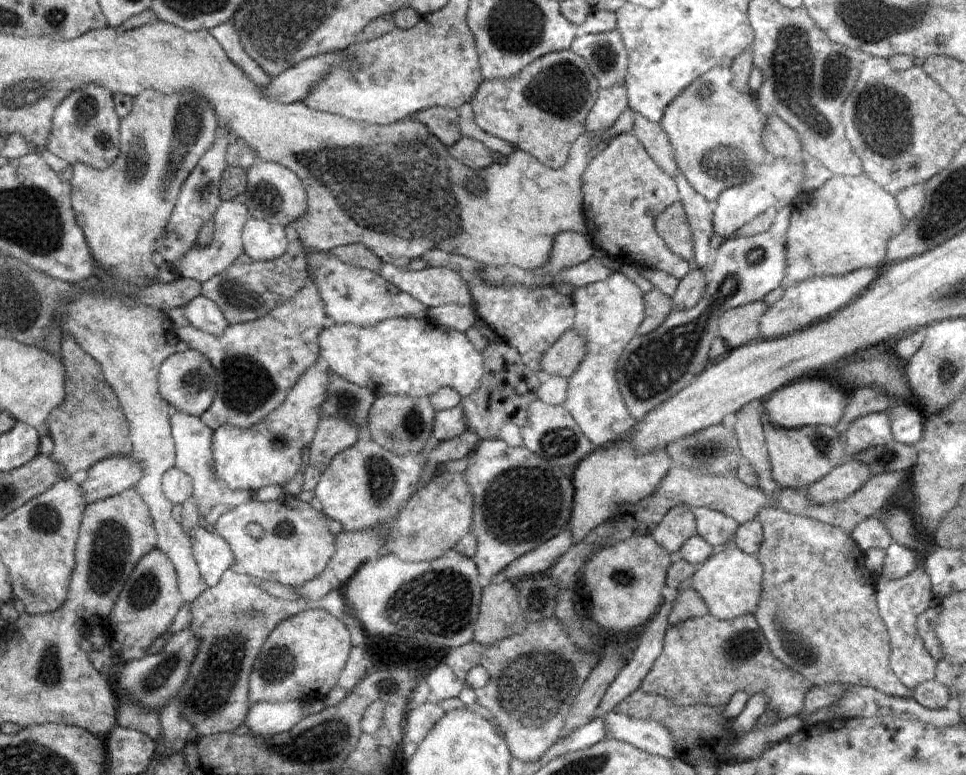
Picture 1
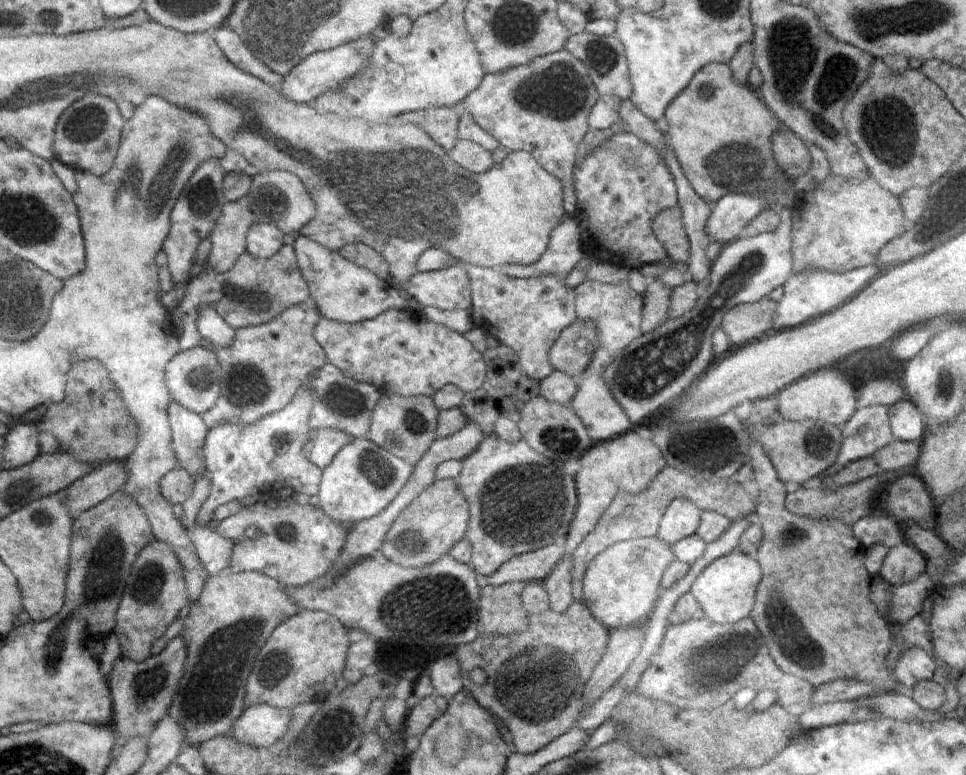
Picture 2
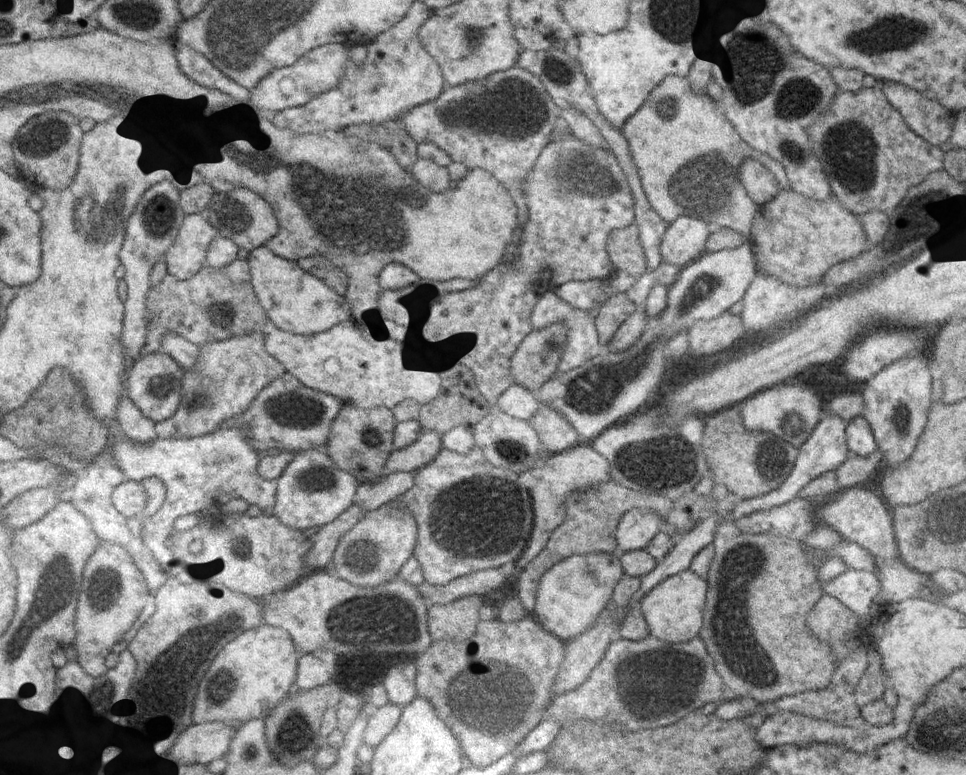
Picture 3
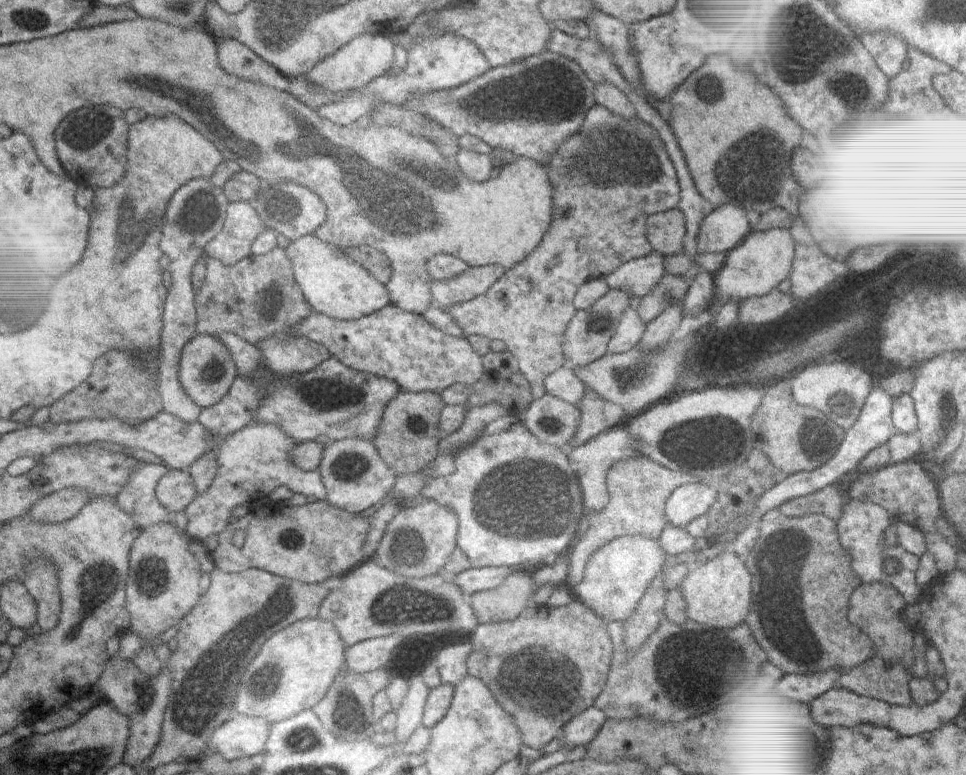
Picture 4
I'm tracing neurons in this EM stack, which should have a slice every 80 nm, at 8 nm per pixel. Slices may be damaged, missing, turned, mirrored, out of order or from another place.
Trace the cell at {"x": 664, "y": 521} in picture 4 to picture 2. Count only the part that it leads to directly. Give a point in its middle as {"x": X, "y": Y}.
{"x": 629, "y": 517}

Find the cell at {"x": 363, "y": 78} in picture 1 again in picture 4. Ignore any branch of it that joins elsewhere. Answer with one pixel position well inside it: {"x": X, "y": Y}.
{"x": 450, "y": 61}

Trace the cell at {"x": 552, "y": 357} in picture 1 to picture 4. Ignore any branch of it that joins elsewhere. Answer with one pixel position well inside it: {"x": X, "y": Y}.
{"x": 587, "y": 338}

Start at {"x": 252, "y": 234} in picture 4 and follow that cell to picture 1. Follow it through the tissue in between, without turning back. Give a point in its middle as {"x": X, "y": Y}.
{"x": 201, "y": 264}

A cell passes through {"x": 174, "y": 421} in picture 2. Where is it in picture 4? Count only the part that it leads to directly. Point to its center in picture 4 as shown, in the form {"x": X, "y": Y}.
{"x": 195, "y": 215}

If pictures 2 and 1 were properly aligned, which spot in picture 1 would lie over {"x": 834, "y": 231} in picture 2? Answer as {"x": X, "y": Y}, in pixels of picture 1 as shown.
{"x": 834, "y": 231}

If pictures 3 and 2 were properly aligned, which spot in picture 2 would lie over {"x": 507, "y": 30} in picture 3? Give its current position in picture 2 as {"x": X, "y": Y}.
{"x": 547, "y": 15}

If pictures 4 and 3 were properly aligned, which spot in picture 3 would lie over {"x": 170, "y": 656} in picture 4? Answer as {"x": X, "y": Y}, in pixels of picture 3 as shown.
{"x": 122, "y": 667}

